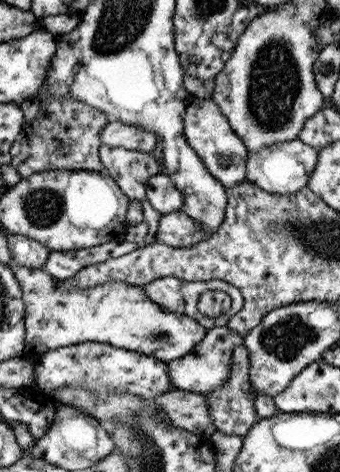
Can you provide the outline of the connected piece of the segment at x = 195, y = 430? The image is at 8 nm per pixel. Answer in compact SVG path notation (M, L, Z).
M174 389L153 400L153 403L159 407L159 411L164 412L162 418L169 420L174 428L185 430L194 435L202 433L203 430L205 430L207 434L212 434L216 431L212 422L212 417L210 416L209 405L207 405L206 398L204 398L201 393L185 392L183 390Z

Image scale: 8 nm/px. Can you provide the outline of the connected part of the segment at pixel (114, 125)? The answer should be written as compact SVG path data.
M110 120L99 131L99 142L108 148L123 148L138 152L150 153L158 146L157 136L139 128L137 124L123 124Z

